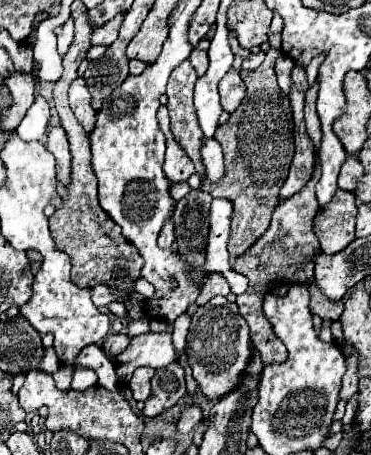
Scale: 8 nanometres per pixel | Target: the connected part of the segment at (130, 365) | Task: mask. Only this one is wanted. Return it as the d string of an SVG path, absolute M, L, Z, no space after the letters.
M171 331L169 333L155 333L155 335L141 335L129 343L125 349L125 355L117 357L117 377L119 383L129 383L131 373L141 367L165 367L171 361L175 361L175 349L171 343Z

